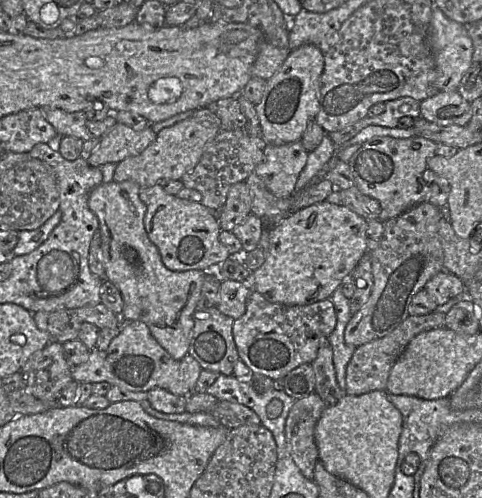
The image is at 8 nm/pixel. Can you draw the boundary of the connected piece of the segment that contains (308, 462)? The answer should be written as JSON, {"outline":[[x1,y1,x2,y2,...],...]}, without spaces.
{"outline":[[313,392,295,401,285,423,288,451,301,473,309,480,314,480,314,469,319,460,314,431,326,407,321,397]]}

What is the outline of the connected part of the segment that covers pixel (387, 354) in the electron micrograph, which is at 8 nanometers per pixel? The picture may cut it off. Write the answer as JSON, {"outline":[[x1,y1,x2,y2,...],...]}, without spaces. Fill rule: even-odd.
{"outline":[[431,312,422,315,409,315,388,335,363,344,355,352,347,365,346,394,362,395,374,390,385,390,390,372,409,342,419,333,445,326,445,314]]}

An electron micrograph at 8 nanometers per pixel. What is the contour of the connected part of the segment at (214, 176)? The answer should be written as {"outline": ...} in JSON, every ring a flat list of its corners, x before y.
{"outline":[[245,129,220,131,208,143,196,166,186,172,181,181,184,187,198,190,202,194,201,204,218,220,224,208,230,187,245,182,256,166,262,161,267,143,262,136,250,136]]}

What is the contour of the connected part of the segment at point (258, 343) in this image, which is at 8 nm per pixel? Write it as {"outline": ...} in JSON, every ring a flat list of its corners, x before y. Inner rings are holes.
{"outline":[[251,290,246,311,233,323,233,338,238,355,253,374,276,380,294,368,315,360,320,343,328,340,336,326,336,311,331,298,306,305,284,305,266,300]]}

